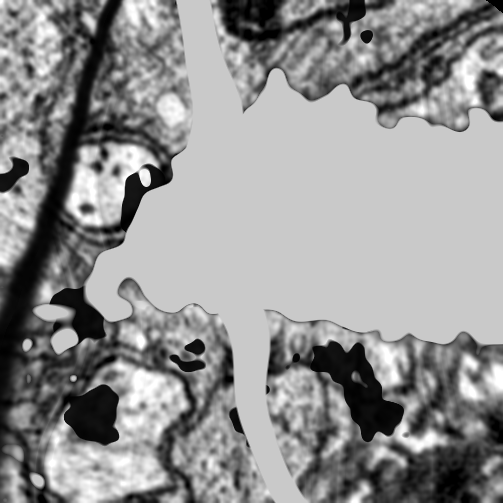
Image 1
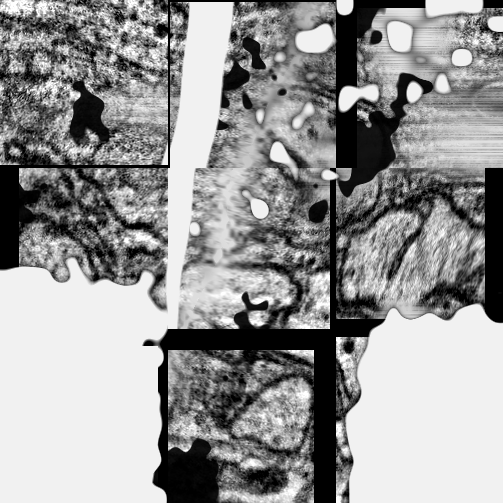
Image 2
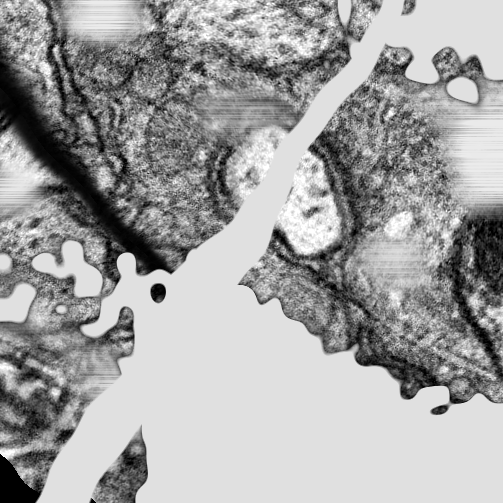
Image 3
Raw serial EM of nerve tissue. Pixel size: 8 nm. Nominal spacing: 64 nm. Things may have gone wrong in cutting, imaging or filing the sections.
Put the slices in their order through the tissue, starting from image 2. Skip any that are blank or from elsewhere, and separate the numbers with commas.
2, 1, 3

